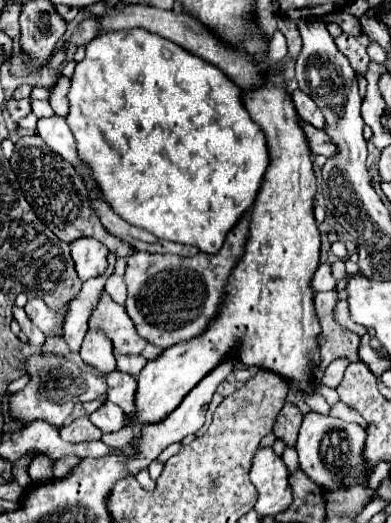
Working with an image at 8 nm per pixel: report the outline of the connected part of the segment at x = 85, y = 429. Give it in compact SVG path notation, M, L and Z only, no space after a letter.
M87 417L75 419L73 423L65 425L61 431L61 439L69 443L83 443L83 441L95 441L101 439L101 431L93 427L93 423Z

